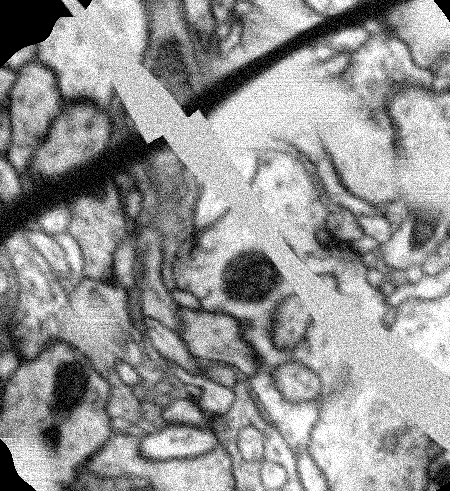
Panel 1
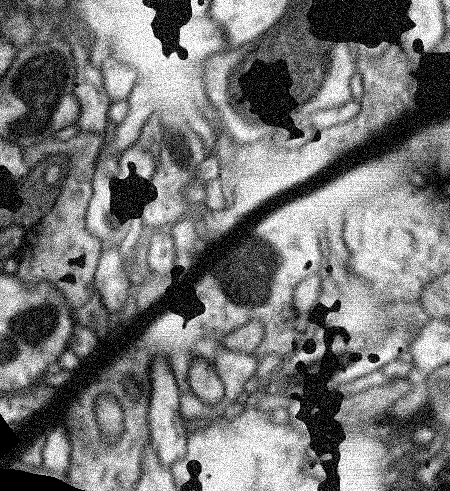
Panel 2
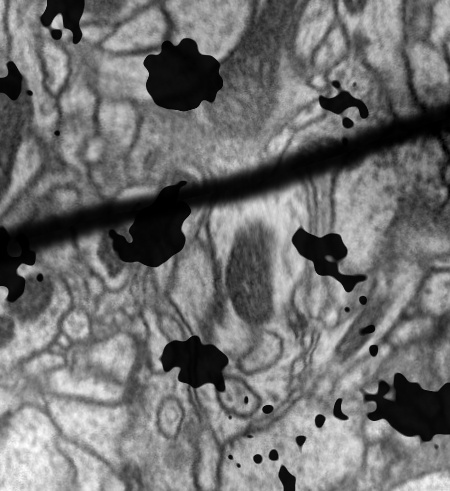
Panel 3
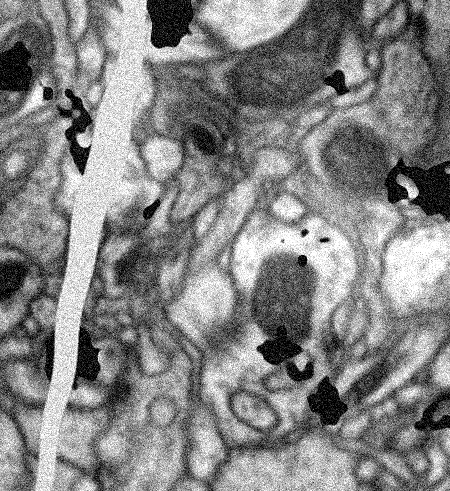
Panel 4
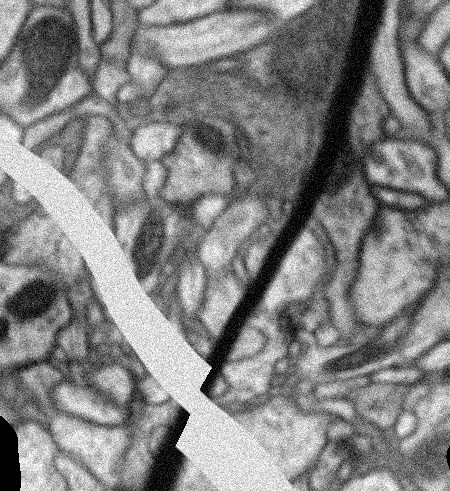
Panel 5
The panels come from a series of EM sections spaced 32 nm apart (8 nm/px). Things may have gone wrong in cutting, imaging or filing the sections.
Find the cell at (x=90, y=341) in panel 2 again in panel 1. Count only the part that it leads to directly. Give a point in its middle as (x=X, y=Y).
(x=47, y=310)

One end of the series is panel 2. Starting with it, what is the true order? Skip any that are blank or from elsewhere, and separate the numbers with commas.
2, 4, 3, 5, 1

